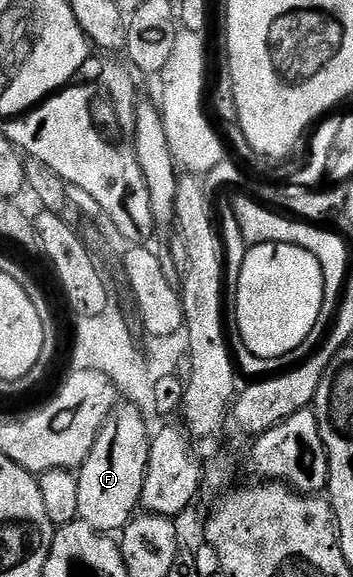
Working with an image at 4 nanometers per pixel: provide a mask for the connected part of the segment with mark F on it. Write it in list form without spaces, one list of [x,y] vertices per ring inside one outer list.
[[[120,402],[103,424],[89,457],[77,471],[77,509],[82,522],[95,531],[119,533],[135,518],[141,507],[141,489],[145,485],[150,448],[151,441],[147,438],[141,413],[131,402]]]

